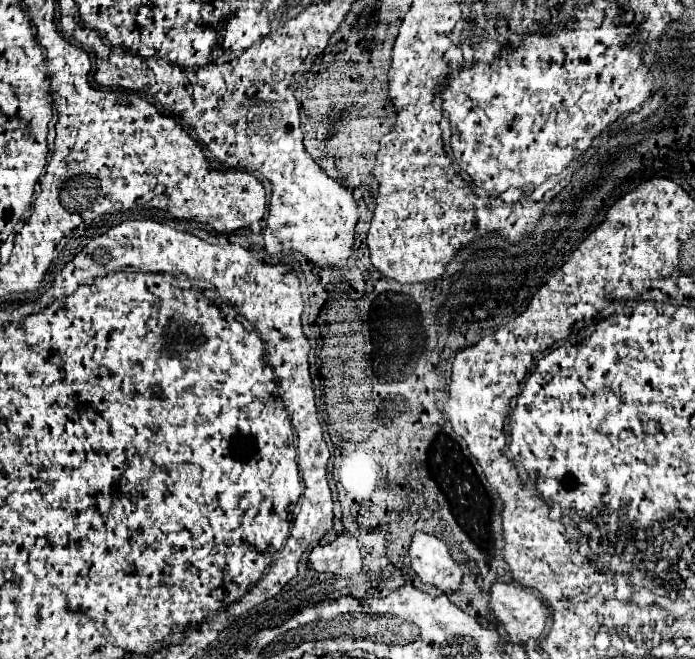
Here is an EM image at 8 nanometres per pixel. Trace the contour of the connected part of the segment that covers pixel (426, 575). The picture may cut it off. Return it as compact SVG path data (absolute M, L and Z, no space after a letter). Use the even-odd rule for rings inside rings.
M417 533L413 537L409 557L413 571L423 583L429 583L439 591L459 589L463 571L459 563L451 557L443 539L437 539L427 533Z

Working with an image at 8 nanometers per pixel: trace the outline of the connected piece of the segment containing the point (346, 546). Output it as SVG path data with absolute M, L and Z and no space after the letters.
M339 535L329 545L317 545L309 557L309 567L317 573L353 577L361 573L361 553L355 537Z

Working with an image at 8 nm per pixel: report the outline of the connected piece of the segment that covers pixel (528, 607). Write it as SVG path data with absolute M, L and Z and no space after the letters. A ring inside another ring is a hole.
M495 583L491 607L499 623L507 629L509 641L539 641L549 619L549 609L535 593L517 583Z

